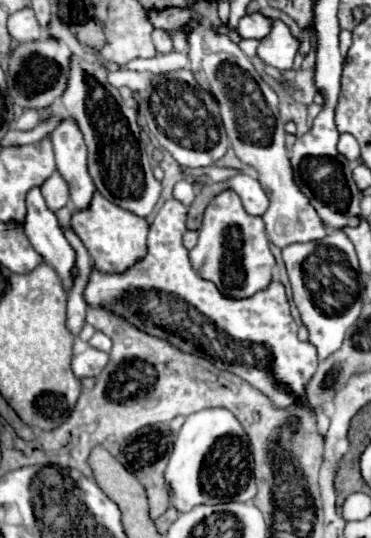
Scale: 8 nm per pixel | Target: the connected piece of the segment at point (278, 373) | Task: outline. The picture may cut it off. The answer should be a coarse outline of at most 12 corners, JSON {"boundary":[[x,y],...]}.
{"boundary":[[186,206],[84,290],[140,330],[306,404],[318,368],[284,286],[222,296],[192,270]]}

